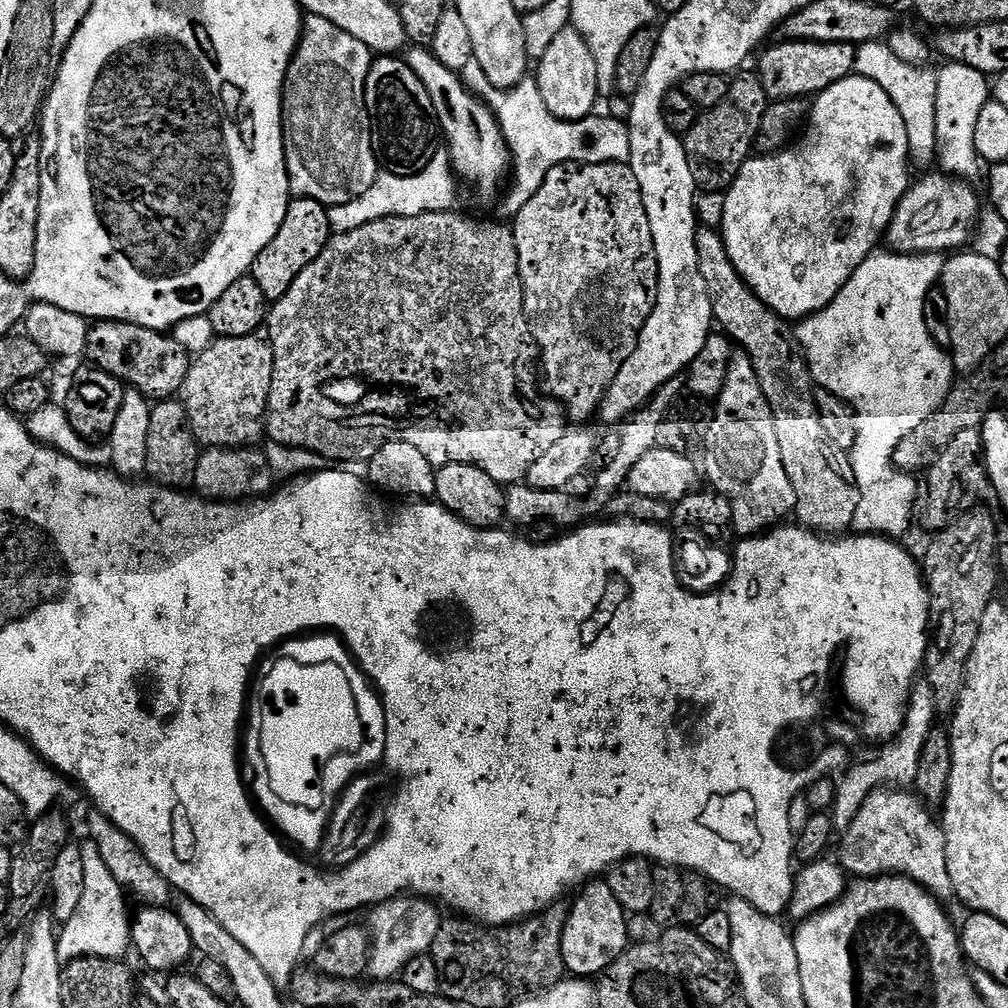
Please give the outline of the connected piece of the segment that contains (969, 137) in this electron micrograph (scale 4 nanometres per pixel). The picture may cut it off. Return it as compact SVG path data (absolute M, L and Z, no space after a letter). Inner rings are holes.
M956 61L942 66L937 69L935 86L936 164L945 175L970 182L979 176L982 169L974 137L978 117L992 94L990 80L984 73Z

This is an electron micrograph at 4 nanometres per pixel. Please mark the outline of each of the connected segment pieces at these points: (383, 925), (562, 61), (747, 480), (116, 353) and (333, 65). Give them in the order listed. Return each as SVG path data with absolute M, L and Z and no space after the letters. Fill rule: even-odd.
M401 894L393 900L375 905L367 913L369 916L366 928L370 933L372 950L367 975L372 980L397 979L410 961L431 953L442 919L442 912L439 911L441 912L441 909L431 899L411 894Z
M566 27L550 42L546 54L538 61L540 69L534 72L538 90L542 94L542 102L546 102L546 110L559 120L584 120L593 115L596 96L601 95L598 82L598 70L594 67L594 56L590 54L585 40L576 28Z
M733 351L724 385L715 404L716 417L712 420L712 433L708 436L708 449L704 452L703 475L704 472L708 475L709 482L716 487L713 489L727 500L732 514L731 527L736 528L737 537L761 535L795 513L796 495L790 474L786 474L786 466L782 466L782 449L778 447L778 433L774 430L774 414L766 402L766 394L762 394L758 374L754 374L754 366L747 352Z
M101 320L88 330L87 359L106 374L118 378L129 389L141 392L149 401L173 399L179 393L182 382L190 370L193 357L171 334L155 332L146 326L123 324L120 320Z
M308 16L303 21L300 29L300 45L296 47L296 52L293 54L288 67L288 73L284 79L284 97L282 98L284 157L288 167L288 181L292 187L292 192L297 197L305 200L317 200L319 204L331 206L342 202L350 202L354 198L366 194L366 190L370 190L370 186L374 186L378 175L378 165L374 154L374 146L372 145L372 120L368 117L368 107L364 101L364 87L366 86L366 78L373 59L374 54L365 44L358 42L358 38L350 38L350 34L346 34L346 30L338 30L338 26L334 26L334 22L326 22L326 18L318 18L317 16Z

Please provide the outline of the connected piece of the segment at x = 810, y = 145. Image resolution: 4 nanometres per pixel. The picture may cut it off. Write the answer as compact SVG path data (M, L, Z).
M855 74L834 82L834 86L819 93L811 101L810 115L807 117L803 132L804 137L800 141L797 139L791 146L771 154L753 155L741 166L739 174L723 193L725 210L719 227L726 250L730 254L730 262L734 262L740 277L747 282L750 290L759 300L766 302L768 308L789 322L799 322L806 316L821 312L840 293L842 286L846 286L846 282L850 282L854 270L858 270L858 266L862 266L865 258L877 251L879 244L876 243L879 240L881 243L882 237L887 233L888 223L894 218L896 207L900 205L901 198L908 193L910 187L906 122L902 122L902 114L898 114L898 106L894 106L894 102L890 102L890 94L886 94L886 90L882 90L882 86L878 86L878 82L870 82L870 78L862 78Z

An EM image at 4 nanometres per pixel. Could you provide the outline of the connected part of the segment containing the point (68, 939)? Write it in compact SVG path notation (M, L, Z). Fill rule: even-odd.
M91 838L80 844L82 850L82 866L86 873L86 886L82 890L82 902L78 902L78 910L74 910L74 918L63 921L56 937L56 949L61 965L74 962L83 956L97 956L107 960L124 960L132 948L130 928L130 912L124 905L126 893L120 883L106 870L106 862L102 862L102 854L98 854L98 846Z

